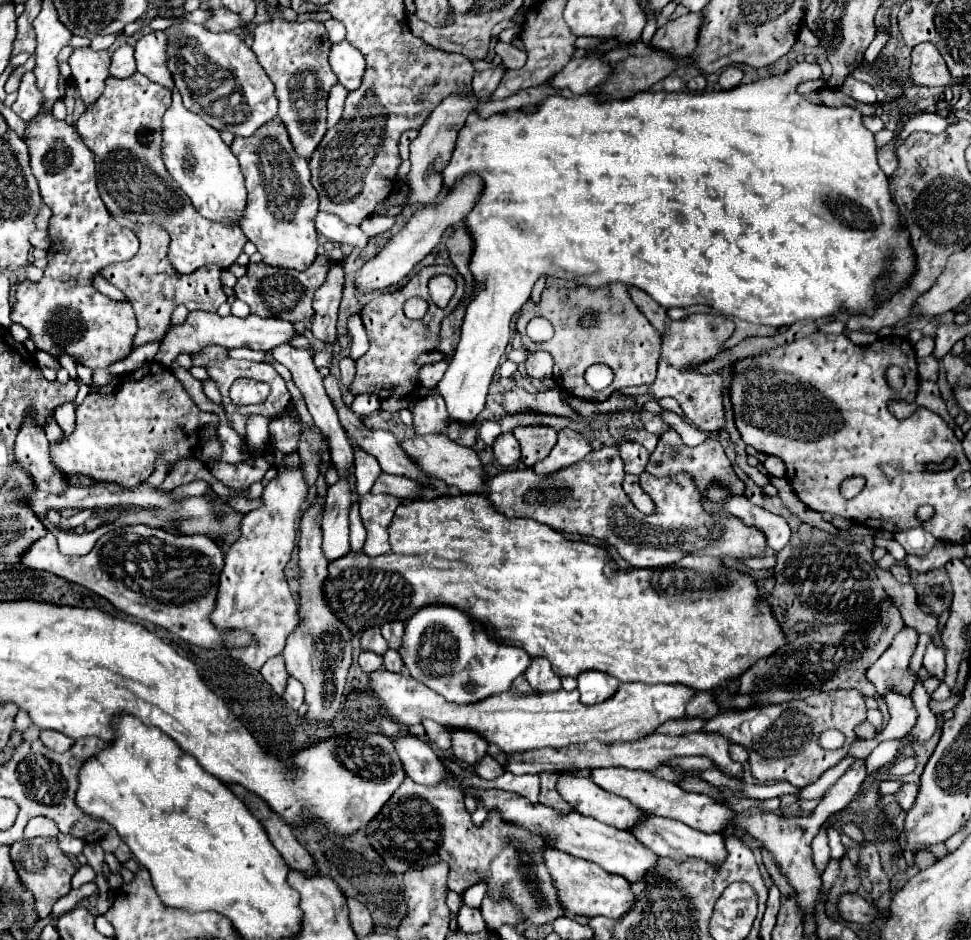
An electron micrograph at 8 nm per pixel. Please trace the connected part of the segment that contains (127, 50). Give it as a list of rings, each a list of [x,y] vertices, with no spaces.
[[[120,44],[114,50],[110,68],[108,68],[110,76],[114,78],[128,78],[130,74],[136,72],[136,62],[134,62],[134,48],[130,44]]]

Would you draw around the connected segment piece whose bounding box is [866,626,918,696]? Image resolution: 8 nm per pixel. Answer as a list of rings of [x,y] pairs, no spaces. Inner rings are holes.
[[[904,626],[892,640],[890,648],[866,670],[866,678],[876,686],[880,696],[888,692],[910,696],[916,676],[908,674],[908,664],[914,654],[916,640],[918,632]]]

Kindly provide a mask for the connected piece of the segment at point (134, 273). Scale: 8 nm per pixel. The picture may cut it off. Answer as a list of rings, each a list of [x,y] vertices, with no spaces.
[[[142,224],[138,226],[138,238],[140,238],[140,250],[134,258],[118,264],[110,264],[108,268],[102,268],[102,276],[114,284],[118,290],[122,290],[132,304],[136,318],[138,318],[138,332],[134,336],[134,346],[142,346],[148,342],[158,342],[162,340],[168,324],[172,310],[178,304],[184,304],[188,310],[206,310],[206,312],[216,312],[222,302],[226,302],[226,294],[220,284],[220,268],[210,264],[202,266],[200,270],[192,274],[178,274],[172,270],[172,266],[166,260],[166,248],[168,248],[168,234],[164,228],[156,224]]]

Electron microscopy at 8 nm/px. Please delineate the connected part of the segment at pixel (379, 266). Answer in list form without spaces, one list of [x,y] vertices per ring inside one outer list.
[[[466,176],[464,180],[460,180],[452,192],[446,194],[446,198],[442,202],[438,202],[436,206],[426,206],[424,210],[416,210],[416,214],[408,220],[408,228],[404,226],[394,240],[388,242],[388,246],[370,262],[366,262],[360,272],[358,272],[358,286],[362,292],[368,290],[376,290],[376,288],[384,288],[390,284],[396,284],[398,280],[402,280],[426,254],[430,254],[434,250],[434,246],[440,242],[442,232],[448,226],[460,226],[464,216],[470,212],[470,208],[474,206],[474,200],[478,198],[478,192],[482,190],[482,180],[478,176]]]

